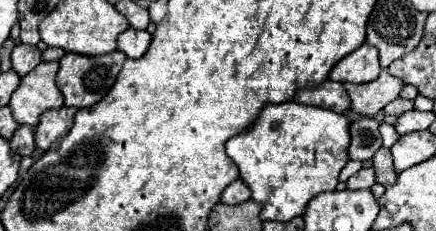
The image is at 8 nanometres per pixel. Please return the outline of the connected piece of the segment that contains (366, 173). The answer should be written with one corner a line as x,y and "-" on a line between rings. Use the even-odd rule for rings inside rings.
363,167
363,169
357,171
353,177
349,177
347,189
351,189
351,191
357,191
357,189
371,189
373,183
375,183
373,167

